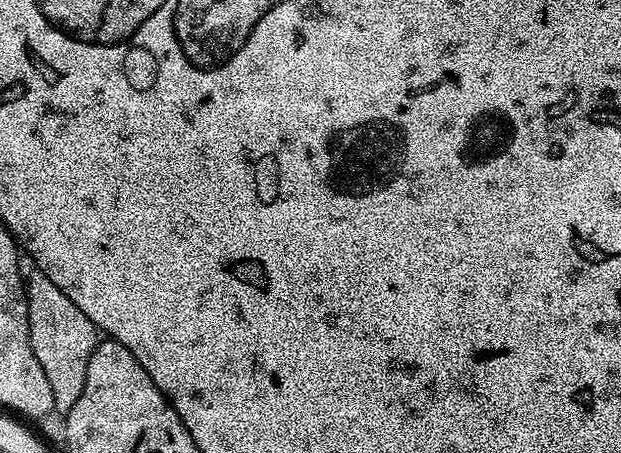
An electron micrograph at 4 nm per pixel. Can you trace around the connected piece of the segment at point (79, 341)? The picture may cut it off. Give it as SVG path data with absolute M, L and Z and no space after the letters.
M35 270L26 277L26 290L29 310L29 338L33 354L41 364L45 377L53 390L54 411L66 412L81 398L81 390L85 390L85 374L89 374L89 358L97 343L97 329L73 302L69 302L69 294L62 292L44 272Z

